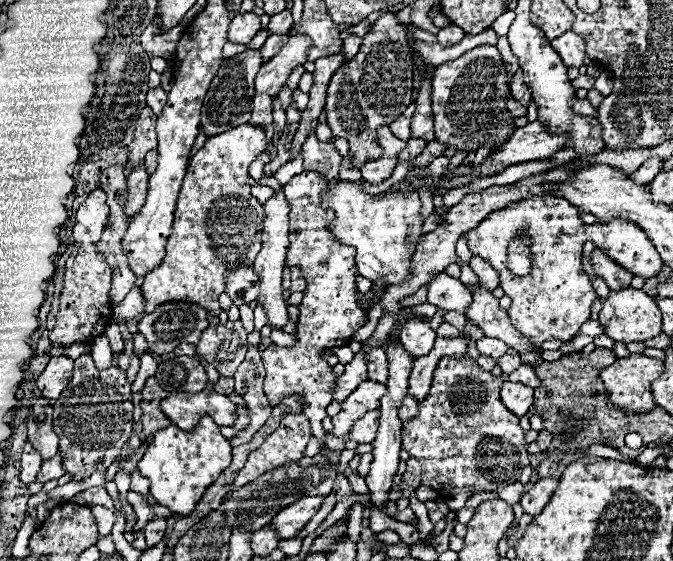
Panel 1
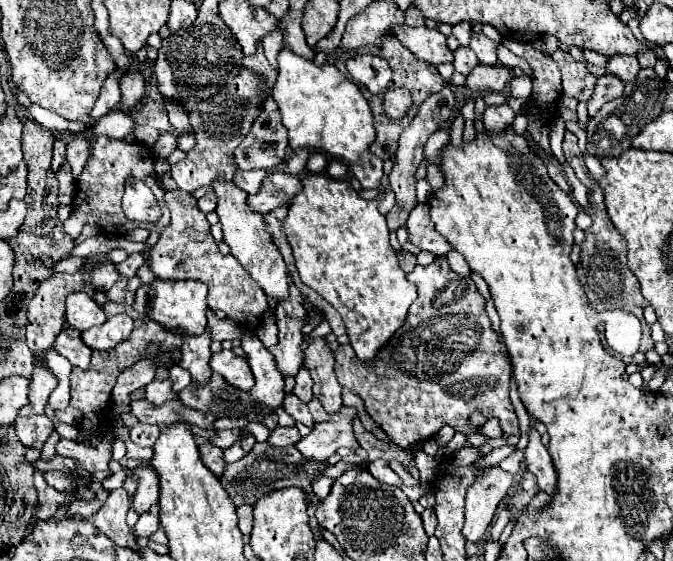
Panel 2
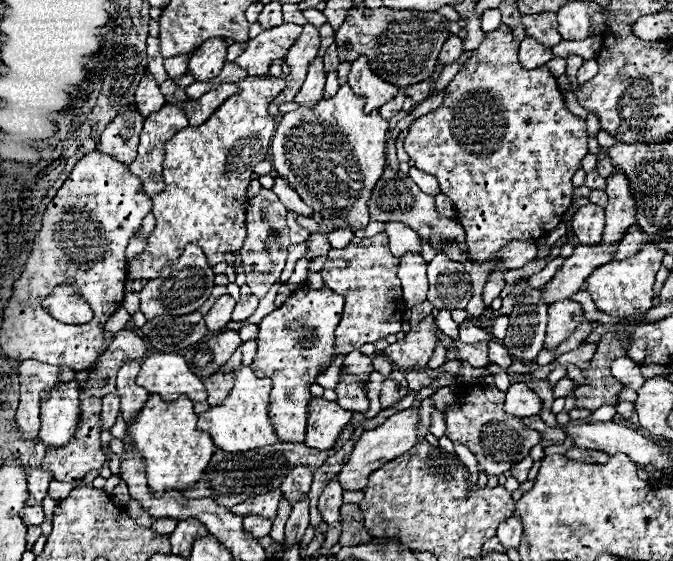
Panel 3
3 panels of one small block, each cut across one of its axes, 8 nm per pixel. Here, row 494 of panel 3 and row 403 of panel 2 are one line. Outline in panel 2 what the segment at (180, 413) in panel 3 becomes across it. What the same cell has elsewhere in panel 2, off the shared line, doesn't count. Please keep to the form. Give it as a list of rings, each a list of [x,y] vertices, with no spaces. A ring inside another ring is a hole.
[[[154,380],[146,386],[146,400],[154,402],[154,404],[164,404],[166,400],[174,400],[178,398],[174,392],[172,392],[172,382],[170,380]]]

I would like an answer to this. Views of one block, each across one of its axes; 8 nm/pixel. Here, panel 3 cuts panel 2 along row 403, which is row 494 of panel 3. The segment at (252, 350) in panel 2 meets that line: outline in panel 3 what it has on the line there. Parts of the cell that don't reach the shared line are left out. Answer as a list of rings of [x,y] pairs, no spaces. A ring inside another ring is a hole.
[[[276,488],[276,490],[272,490],[272,492],[253,495],[242,502],[242,504],[232,506],[230,510],[232,510],[234,514],[240,514],[240,516],[246,516],[246,514],[258,514],[258,516],[274,520],[274,518],[276,518],[276,510],[278,510],[280,498],[282,498],[282,490]]]

